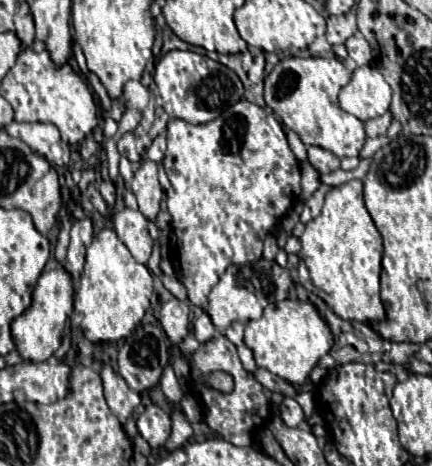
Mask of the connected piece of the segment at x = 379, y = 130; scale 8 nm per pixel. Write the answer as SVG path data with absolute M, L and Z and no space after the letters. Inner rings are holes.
M387 111L385 115L377 117L377 119L371 119L371 121L365 121L365 133L367 137L379 137L379 135L385 135L389 125L391 125L391 119L393 115Z

